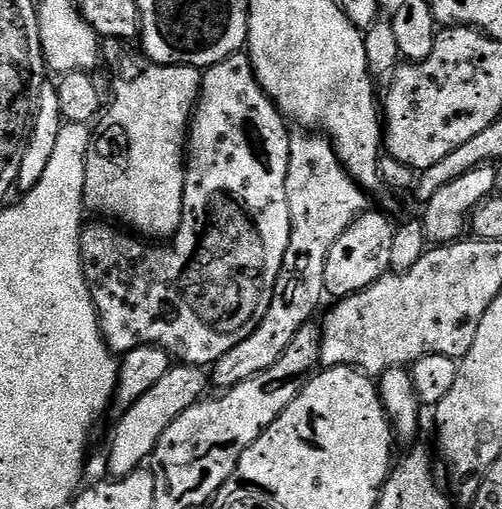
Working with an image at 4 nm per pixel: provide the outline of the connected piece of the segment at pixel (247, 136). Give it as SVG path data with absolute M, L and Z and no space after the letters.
M235 53L235 54L232 54L232 55L229 55L229 56L228 56L228 57L224 57L224 61L220 61L220 62L219 62L219 63L217 63L217 64L216 64L216 65L212 65L212 66L211 66L211 67L207 67L207 68L205 68L205 70L203 70L203 71L202 71L202 91L201 91L201 93L199 93L199 95L198 95L198 106L197 106L197 108L196 108L196 110L195 110L195 112L194 112L194 114L193 114L193 116L192 116L192 122L191 122L191 124L190 124L190 126L189 126L189 128L188 128L188 142L187 142L187 144L186 144L186 184L185 184L185 185L184 185L184 201L183 201L183 202L182 202L182 220L181 220L181 221L180 221L180 225L179 225L179 226L178 226L178 232L177 232L177 233L175 233L175 234L174 234L174 235L173 235L173 236L172 236L172 238L171 238L171 239L170 239L170 240L169 240L169 243L168 243L168 245L151 245L151 244L150 244L150 243L149 243L149 242L146 242L146 241L143 241L143 240L142 240L142 239L141 239L141 238L138 238L138 237L135 237L135 236L134 236L134 235L133 235L133 234L130 234L130 233L127 233L127 232L126 232L126 231L125 231L125 230L122 230L122 229L119 229L119 228L118 228L118 227L117 227L117 226L114 226L114 225L111 225L111 224L110 224L110 223L109 223L109 222L106 222L106 221L94 221L94 222L98 222L98 223L94 223L94 224L92 224L92 225L91 225L91 227L90 227L90 224L89 224L89 225L86 225L86 226L83 226L83 228L82 228L82 268L83 268L83 269L84 269L84 273L85 273L85 274L86 274L86 284L87 284L87 285L88 285L88 289L89 289L89 290L90 290L90 296L91 296L91 297L92 297L92 301L93 301L93 302L94 302L94 307L95 307L95 308L96 308L96 310L98 310L98 324L99 324L99 325L100 325L100 329L101 329L101 330L102 330L102 340L103 340L103 341L104 341L104 342L105 342L105 343L106 343L106 345L107 345L107 347L109 347L109 348L110 348L110 350L111 350L111 351L113 351L113 352L115 352L115 353L125 353L125 352L127 352L127 351L131 351L131 350L132 350L132 349L136 349L136 348L137 348L137 347L145 347L145 346L147 346L147 345L149 345L149 346L152 346L152 347L159 347L159 348L160 348L160 349L164 349L164 350L165 350L165 351L166 351L166 352L167 352L167 353L168 353L168 354L169 354L169 355L170 355L170 358L171 358L171 360L174 360L174 361L177 361L177 362L178 362L178 363L179 363L179 364L182 364L182 365L185 365L185 366L188 366L188 367L204 367L204 368L209 368L209 367L210 367L210 366L211 366L211 365L213 365L213 364L215 364L215 363L217 363L217 362L218 362L218 359L219 359L219 358L220 358L220 357L224 357L224 353L228 353L228 352L229 352L229 351L231 351L231 350L232 350L232 349L236 349L236 345L240 345L240 341L244 341L244 337L248 337L248 336L249 336L249 335L250 335L250 334L252 334L252 333L253 333L253 332L254 332L254 331L255 331L255 330L256 330L256 328L258 328L258 326L259 326L259 325L261 325L261 324L262 324L262 322L263 322L263 321L264 321L264 313L268 313L268 305L272 305L272 293L273 293L273 292L274 292L274 290L275 290L275 289L276 289L276 281L277 281L277 280L278 280L278 278L279 278L279 277L280 277L280 269L281 269L281 268L282 268L282 266L283 266L283 265L284 265L284 253L285 253L285 252L286 252L286 250L287 250L287 249L288 249L288 241L289 241L289 240L290 240L290 214L289 214L289 213L288 213L288 197L287 197L287 196L286 196L286 182L287 182L287 181L288 181L288 161L289 161L289 160L290 160L290 135L289 135L289 134L288 134L288 130L287 130L287 131L286 131L286 127L287 127L287 128L288 128L288 123L287 123L287 120L286 120L286 119L285 119L285 118L284 118L284 116L283 116L283 114L282 114L282 112L281 112L281 111L279 111L279 110L278 110L278 108L277 108L277 107L275 107L275 106L274 106L274 103L273 103L273 101L271 101L271 99L270 99L270 98L268 98L268 97L267 97L267 96L266 96L266 93L265 93L265 91L263 91L263 90L262 90L262 87L261 87L261 86L260 86L260 84L258 84L258 78L256 78L256 76L255 76L255 75L254 75L254 66L253 66L253 65L252 65L252 61L251 61L251 60L250 60L250 56L249 56L249 54L246 54L246 53Z

